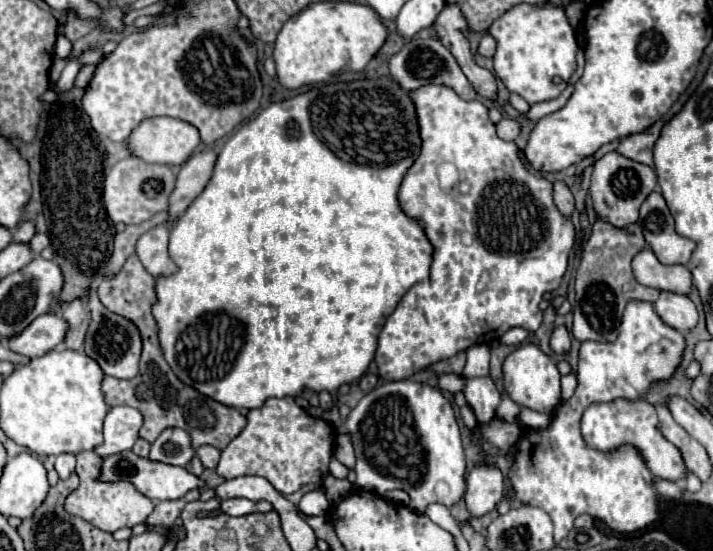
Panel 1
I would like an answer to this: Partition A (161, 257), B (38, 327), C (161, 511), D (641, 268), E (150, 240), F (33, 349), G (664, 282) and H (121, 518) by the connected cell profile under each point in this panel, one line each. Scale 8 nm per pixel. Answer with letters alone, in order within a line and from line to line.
A E
B F
C
D G
H

